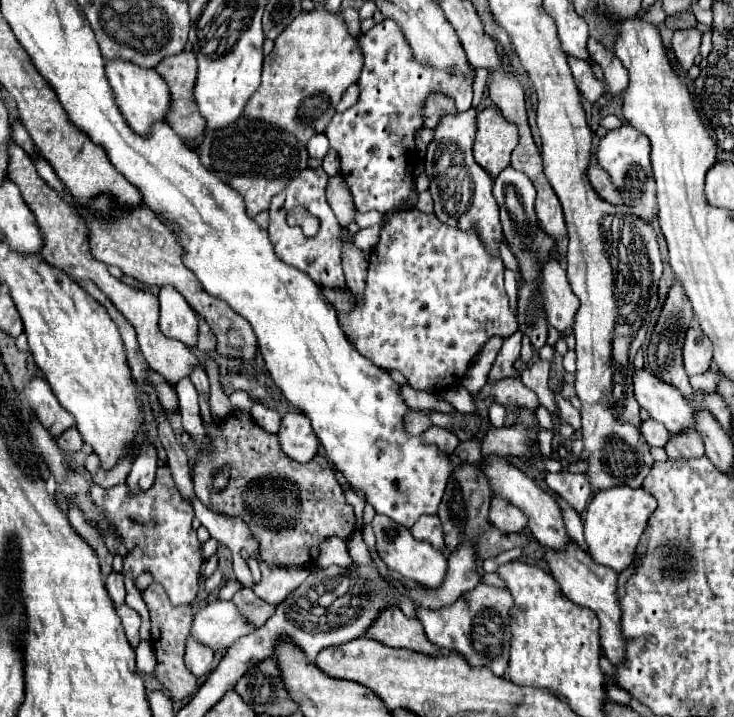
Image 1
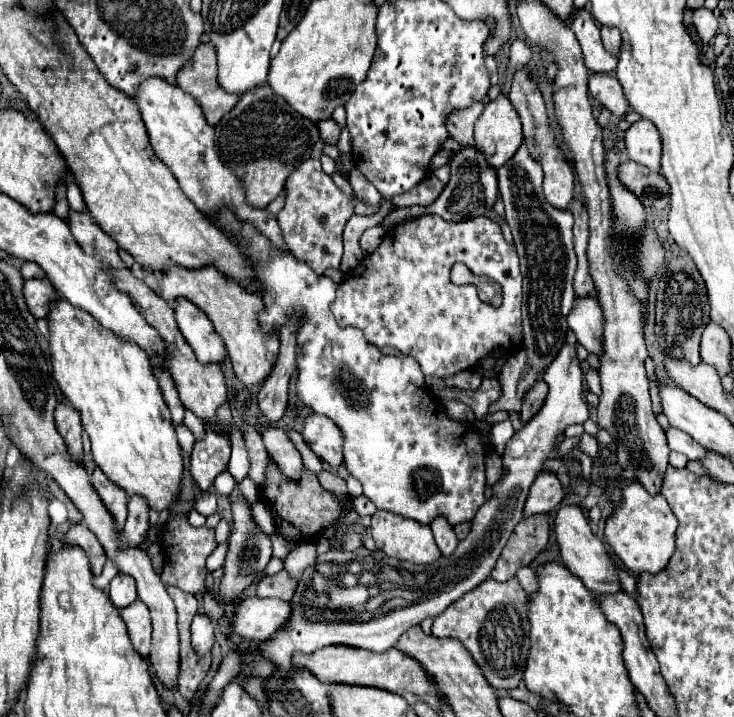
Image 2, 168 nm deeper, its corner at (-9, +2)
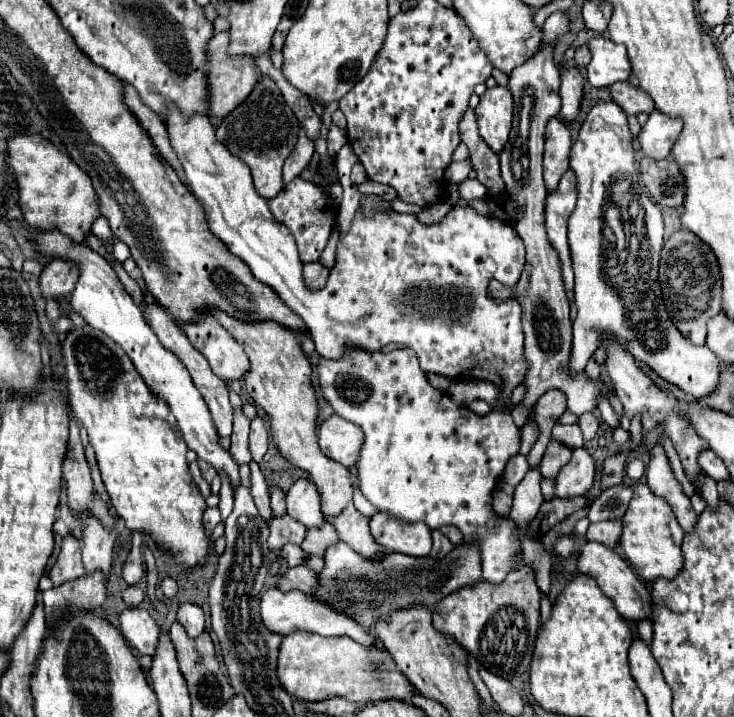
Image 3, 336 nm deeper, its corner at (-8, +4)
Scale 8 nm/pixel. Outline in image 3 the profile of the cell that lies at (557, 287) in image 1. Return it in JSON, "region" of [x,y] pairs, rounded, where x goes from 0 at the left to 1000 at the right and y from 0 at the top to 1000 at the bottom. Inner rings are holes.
{"region":[[[823,474],[820,483],[828,485],[828,502],[826,502],[823,510],[826,510],[826,519],[828,519],[831,530],[834,530],[834,536],[837,536],[839,552],[842,552],[845,561],[850,563],[853,580],[861,586],[864,580],[872,577],[872,583],[875,583],[875,597],[877,597],[880,603],[886,603],[886,600],[891,600],[891,597],[902,597],[905,608],[910,608],[913,616],[918,619],[918,625],[921,625],[921,630],[924,630],[924,636],[926,636],[926,642],[929,642],[929,650],[932,650],[935,664],[937,664],[943,672],[951,672],[951,675],[954,675],[954,672],[959,669],[959,656],[951,650],[951,636],[954,636],[954,630],[965,628],[967,622],[965,622],[962,614],[956,614],[956,611],[951,608],[951,603],[946,600],[946,594],[929,580],[924,555],[921,555],[916,547],[910,547],[910,544],[905,544],[905,541],[896,541],[896,538],[888,533],[888,527],[880,524],[880,522],[866,510],[864,499],[861,499],[858,494],[853,494],[853,488],[847,488],[847,483],[842,483],[837,474]]]}

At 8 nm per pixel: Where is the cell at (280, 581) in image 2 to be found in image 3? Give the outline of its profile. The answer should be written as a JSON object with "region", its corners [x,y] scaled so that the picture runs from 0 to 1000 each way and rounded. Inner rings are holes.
{"region":[[[420,789],[392,792],[384,803],[379,803],[379,820],[387,826],[411,823],[411,826],[431,826],[433,823],[433,801]]]}

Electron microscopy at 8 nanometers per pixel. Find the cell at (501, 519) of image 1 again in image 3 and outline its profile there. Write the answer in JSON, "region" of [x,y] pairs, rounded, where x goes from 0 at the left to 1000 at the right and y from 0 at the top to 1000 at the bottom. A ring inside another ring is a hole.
{"region":[[[785,625],[779,630],[777,644],[757,667],[757,692],[760,695],[779,695],[798,689],[812,664],[812,644],[798,625]]]}

